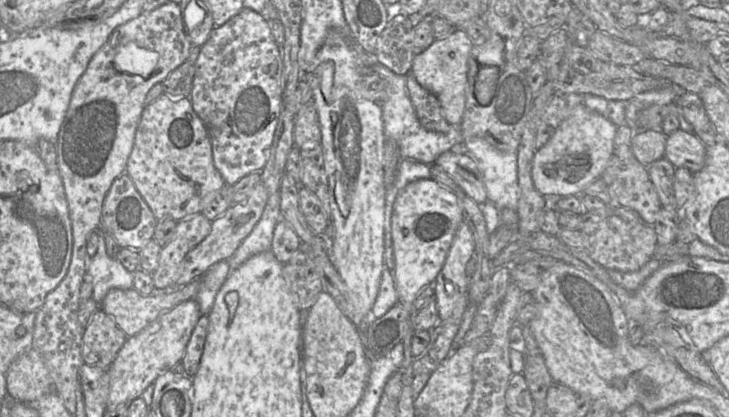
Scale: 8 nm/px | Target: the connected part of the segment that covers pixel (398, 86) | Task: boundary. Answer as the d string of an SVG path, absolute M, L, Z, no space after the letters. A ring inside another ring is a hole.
M376 63L371 66L374 72L387 83L386 98L379 103L382 108L384 133L394 139L399 146L402 159L415 159L427 165L435 163L436 159L457 143L464 142L460 125L454 126L447 133L433 132L425 129L419 122L406 87L406 77L398 75L387 67Z

